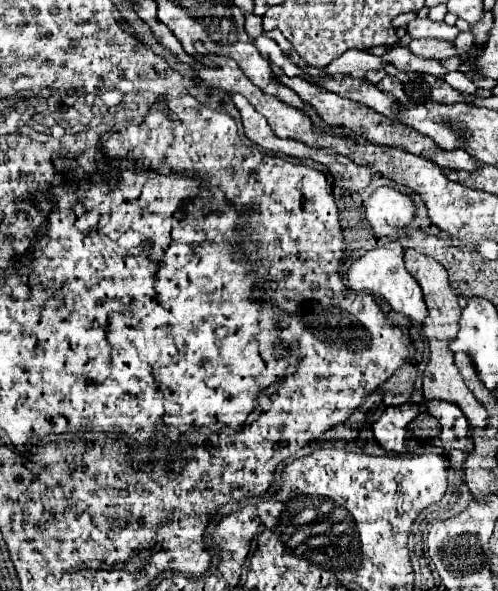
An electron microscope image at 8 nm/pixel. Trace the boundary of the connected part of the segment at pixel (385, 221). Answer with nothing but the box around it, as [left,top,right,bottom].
[367,187,415,237]

